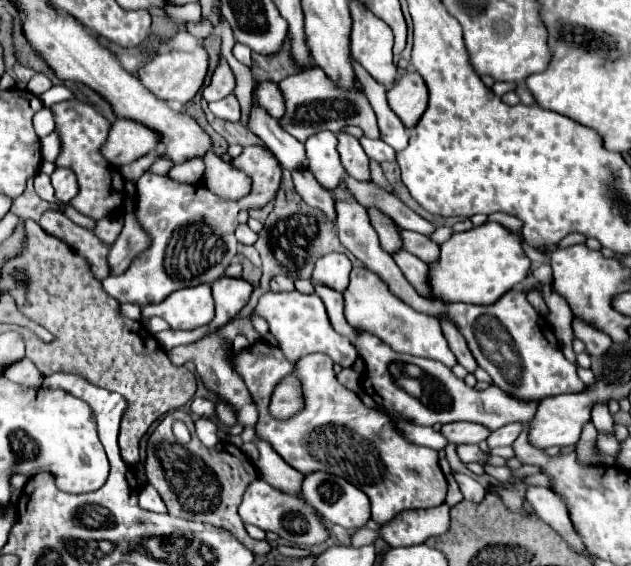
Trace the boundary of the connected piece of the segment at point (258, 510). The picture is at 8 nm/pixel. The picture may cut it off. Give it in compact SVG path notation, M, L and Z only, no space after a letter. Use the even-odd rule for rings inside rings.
M262 478L248 484L242 504L238 508L238 514L244 520L244 524L254 524L266 532L268 530L276 532L280 538L292 544L298 544L298 546L300 544L312 546L312 544L320 544L330 538L330 528L322 520L318 520L316 510L304 500L302 494L284 494Z

